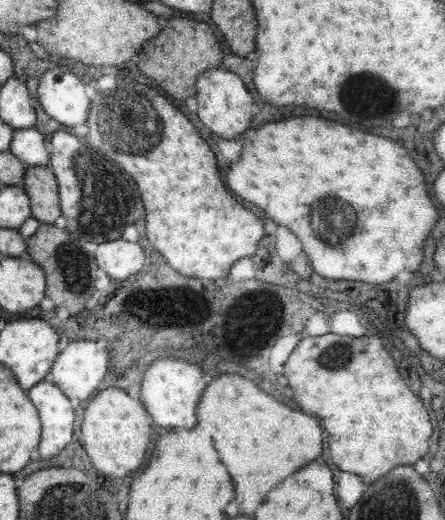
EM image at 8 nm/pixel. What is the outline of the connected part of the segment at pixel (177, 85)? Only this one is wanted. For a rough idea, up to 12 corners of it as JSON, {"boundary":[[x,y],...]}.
{"boundary":[[169,19],[138,52],[168,96],[195,97],[222,67],[205,22]]}

